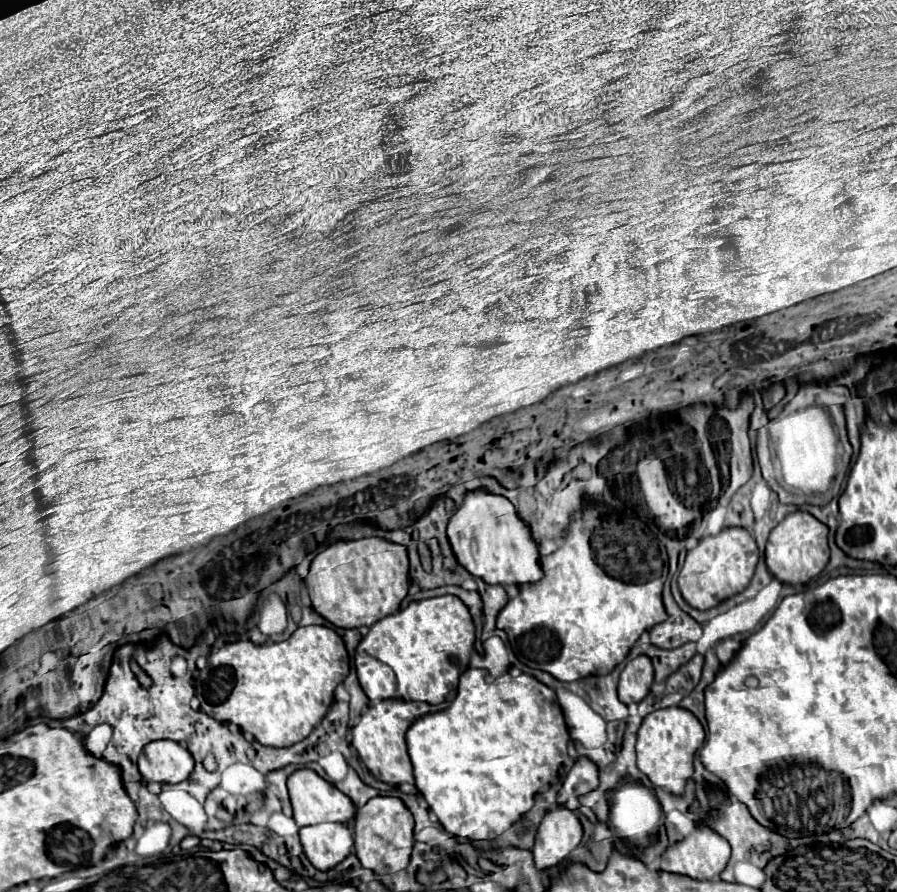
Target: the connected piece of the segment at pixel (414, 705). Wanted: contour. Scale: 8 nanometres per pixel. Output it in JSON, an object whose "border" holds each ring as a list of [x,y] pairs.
{"border":[[[379,700],[373,702],[363,714],[357,726],[353,726],[351,734],[351,746],[357,750],[359,758],[363,760],[363,764],[367,766],[367,770],[387,782],[387,784],[403,784],[409,782],[413,784],[413,768],[411,768],[411,760],[407,754],[407,746],[405,746],[405,732],[411,726],[413,720],[417,720],[419,716],[425,716],[429,712],[437,712],[443,710],[447,704],[437,704],[437,706],[427,706],[425,702],[403,702],[403,700]]]}

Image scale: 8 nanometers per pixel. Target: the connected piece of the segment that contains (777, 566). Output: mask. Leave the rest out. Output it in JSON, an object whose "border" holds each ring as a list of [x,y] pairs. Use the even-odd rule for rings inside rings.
{"border":[[[803,510],[787,514],[769,534],[765,562],[769,572],[787,584],[805,584],[817,576],[829,562],[829,528]]]}

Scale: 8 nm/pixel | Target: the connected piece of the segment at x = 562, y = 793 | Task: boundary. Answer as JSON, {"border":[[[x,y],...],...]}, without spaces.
{"border":[[[579,758],[569,770],[563,788],[559,790],[559,804],[565,804],[571,794],[587,794],[599,786],[599,770],[589,758]]]}

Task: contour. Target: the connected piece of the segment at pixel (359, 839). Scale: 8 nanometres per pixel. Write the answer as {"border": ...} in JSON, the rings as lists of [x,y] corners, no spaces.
{"border":[[[375,796],[355,812],[355,854],[375,874],[393,874],[409,864],[413,850],[413,816],[395,796]]]}

